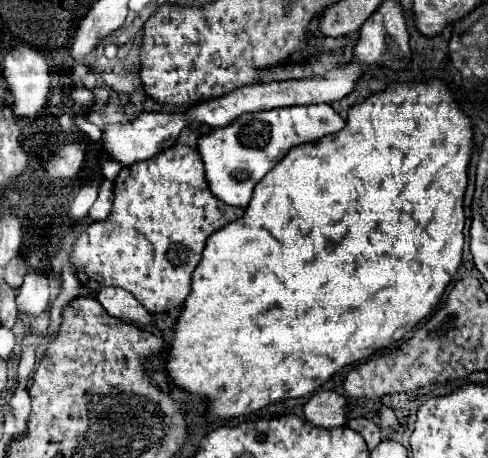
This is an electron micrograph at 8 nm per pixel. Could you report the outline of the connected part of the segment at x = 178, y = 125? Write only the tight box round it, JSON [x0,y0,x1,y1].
[102,112,184,166]

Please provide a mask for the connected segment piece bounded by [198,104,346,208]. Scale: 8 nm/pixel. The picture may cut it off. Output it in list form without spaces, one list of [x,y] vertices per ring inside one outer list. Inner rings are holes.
[[[330,104],[290,106],[264,112],[250,112],[232,120],[224,128],[210,130],[198,140],[198,152],[206,168],[206,182],[212,194],[232,206],[248,206],[254,186],[272,170],[290,148],[336,134],[346,126]]]

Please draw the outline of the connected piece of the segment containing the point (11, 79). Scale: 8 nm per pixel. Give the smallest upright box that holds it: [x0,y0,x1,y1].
[4,46,50,116]

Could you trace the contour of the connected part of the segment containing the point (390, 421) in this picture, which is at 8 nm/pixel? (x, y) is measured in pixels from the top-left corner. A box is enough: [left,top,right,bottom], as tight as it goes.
[380,406,398,428]

